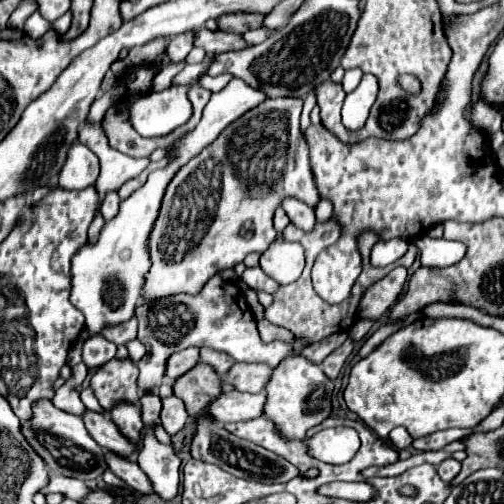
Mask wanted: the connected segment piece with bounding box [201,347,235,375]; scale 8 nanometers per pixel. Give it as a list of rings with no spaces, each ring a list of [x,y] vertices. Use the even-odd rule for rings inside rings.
[[[207,347],[201,349],[201,361],[207,363],[207,365],[211,365],[219,375],[227,373],[227,369],[235,363],[227,353],[215,351],[215,349],[207,349]]]

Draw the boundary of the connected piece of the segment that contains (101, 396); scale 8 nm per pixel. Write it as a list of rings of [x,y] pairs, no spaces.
[[[113,357],[93,373],[89,387],[103,405],[105,413],[109,413],[117,403],[139,405],[137,375],[139,369],[131,361],[131,357],[125,359]]]

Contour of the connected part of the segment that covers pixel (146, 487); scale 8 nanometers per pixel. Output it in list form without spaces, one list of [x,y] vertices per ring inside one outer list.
[[[107,453],[105,455],[107,459],[107,467],[121,479],[125,481],[131,489],[139,491],[139,493],[151,493],[151,483],[147,481],[145,473],[139,469],[139,465],[131,459],[125,459],[125,457],[117,457],[117,453]]]

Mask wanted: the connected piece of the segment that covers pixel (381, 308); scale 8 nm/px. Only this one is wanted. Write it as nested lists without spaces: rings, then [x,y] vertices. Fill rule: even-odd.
[[[395,267],[387,277],[373,283],[359,301],[359,317],[381,319],[399,299],[403,285],[407,283],[407,269]]]

